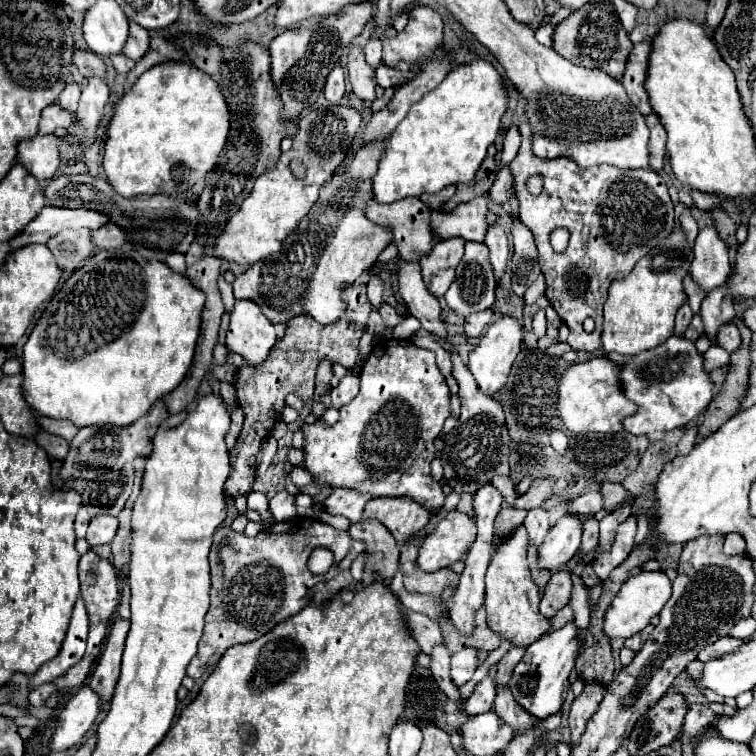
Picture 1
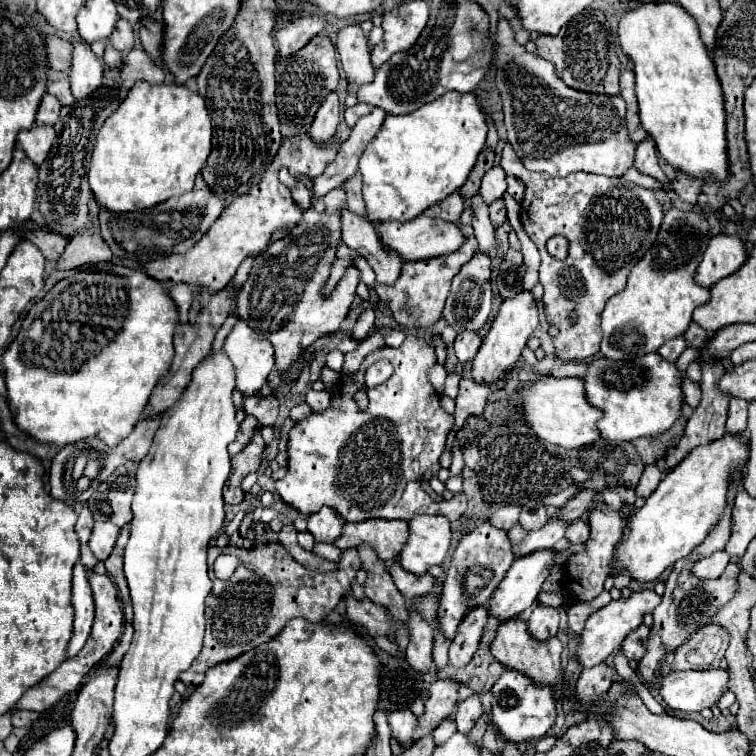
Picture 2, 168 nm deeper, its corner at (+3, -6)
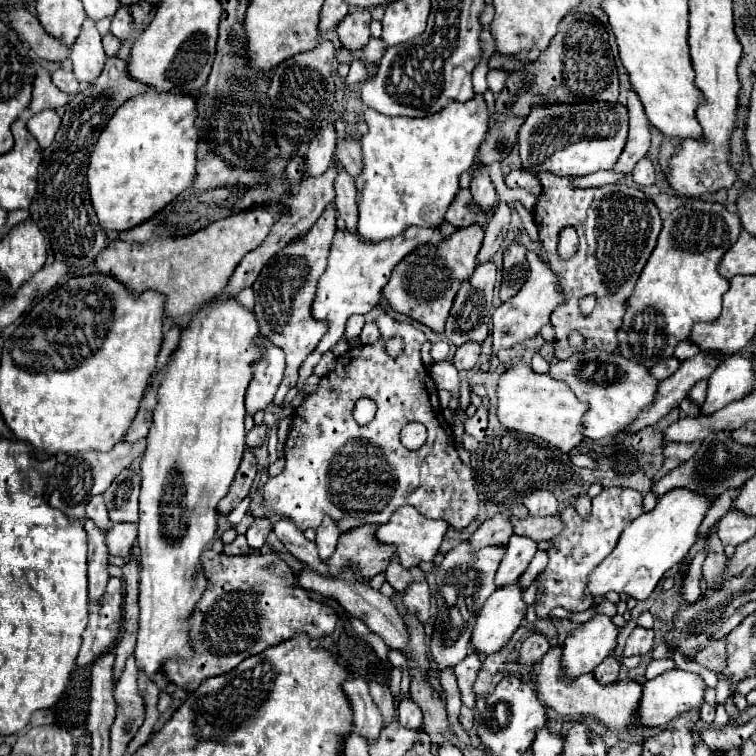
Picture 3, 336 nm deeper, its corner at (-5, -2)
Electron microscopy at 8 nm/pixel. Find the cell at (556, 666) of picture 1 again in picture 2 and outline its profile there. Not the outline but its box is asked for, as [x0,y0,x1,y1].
[490,670,556,742]

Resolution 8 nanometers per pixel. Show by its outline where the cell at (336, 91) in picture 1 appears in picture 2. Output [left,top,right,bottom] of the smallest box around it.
[308,92,340,146]

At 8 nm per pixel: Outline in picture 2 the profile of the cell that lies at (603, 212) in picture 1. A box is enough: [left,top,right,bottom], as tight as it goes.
[500,142,662,362]

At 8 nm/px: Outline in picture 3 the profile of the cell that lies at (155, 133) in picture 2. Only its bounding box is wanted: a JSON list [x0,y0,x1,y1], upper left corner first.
[88,92,198,230]

